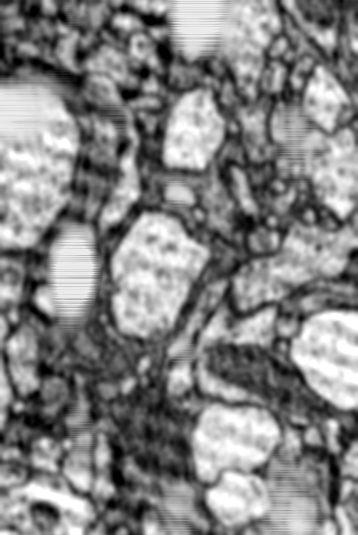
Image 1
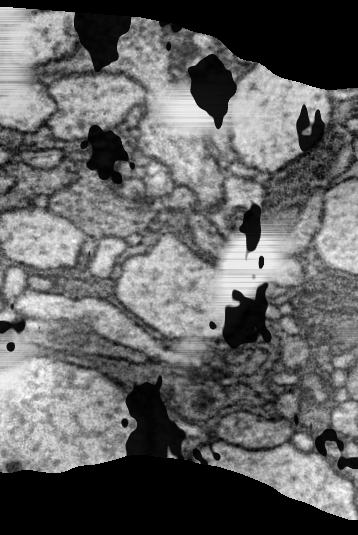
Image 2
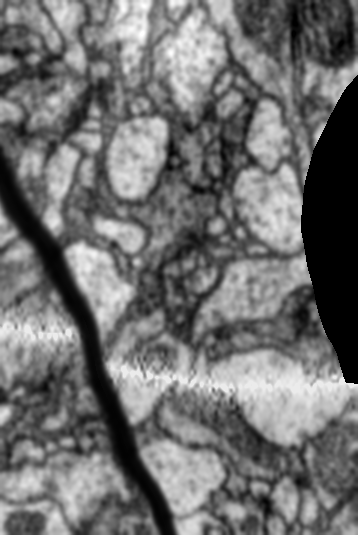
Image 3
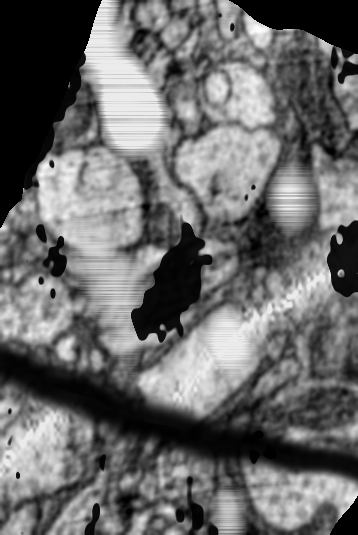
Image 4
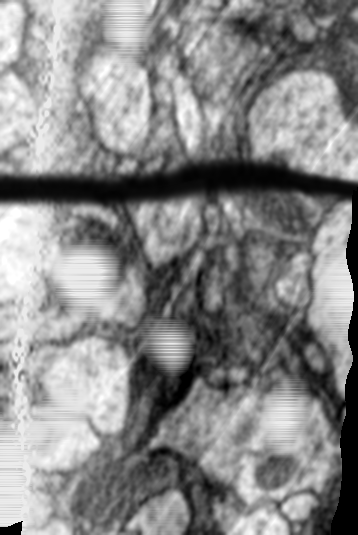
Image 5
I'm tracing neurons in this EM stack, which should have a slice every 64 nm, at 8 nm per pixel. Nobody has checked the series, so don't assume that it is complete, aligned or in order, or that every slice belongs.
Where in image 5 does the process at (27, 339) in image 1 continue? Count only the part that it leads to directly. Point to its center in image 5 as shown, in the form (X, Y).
(292, 286)

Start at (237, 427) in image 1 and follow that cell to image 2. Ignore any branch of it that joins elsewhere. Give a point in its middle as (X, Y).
(352, 240)

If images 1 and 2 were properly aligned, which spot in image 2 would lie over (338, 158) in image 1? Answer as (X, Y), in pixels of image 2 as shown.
(82, 101)

